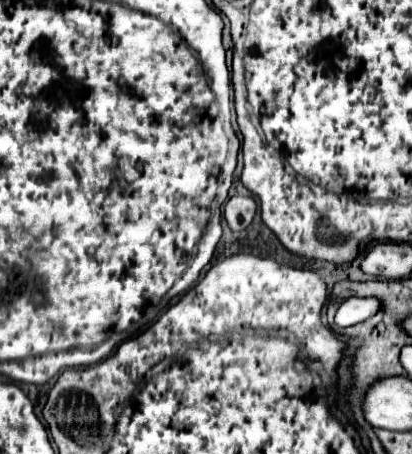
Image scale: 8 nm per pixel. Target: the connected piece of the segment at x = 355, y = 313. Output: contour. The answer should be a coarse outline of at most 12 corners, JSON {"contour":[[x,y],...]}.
{"contour":[[349,297],[335,313],[335,325],[351,327],[379,311],[377,297]]}

